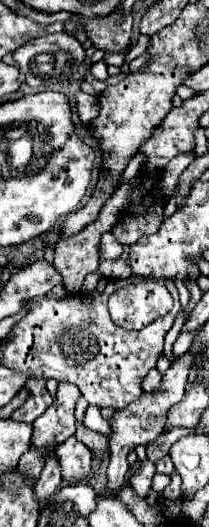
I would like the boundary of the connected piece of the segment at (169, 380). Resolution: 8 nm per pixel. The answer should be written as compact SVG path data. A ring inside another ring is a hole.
M186 352L184 356L178 358L178 362L174 362L164 372L162 386L156 392L150 392L150 394L144 392L138 400L134 400L126 408L114 412L114 416L110 420L110 438L108 438L108 442L110 442L110 466L108 466L106 492L118 492L120 486L124 484L124 478L128 472L128 462L126 462L128 452L134 450L138 444L148 444L150 440L156 440L156 436L164 430L166 412L170 410L170 406L180 402L184 396L184 386L186 386L186 378L188 378L188 360L192 360L192 356L188 356L188 352Z

